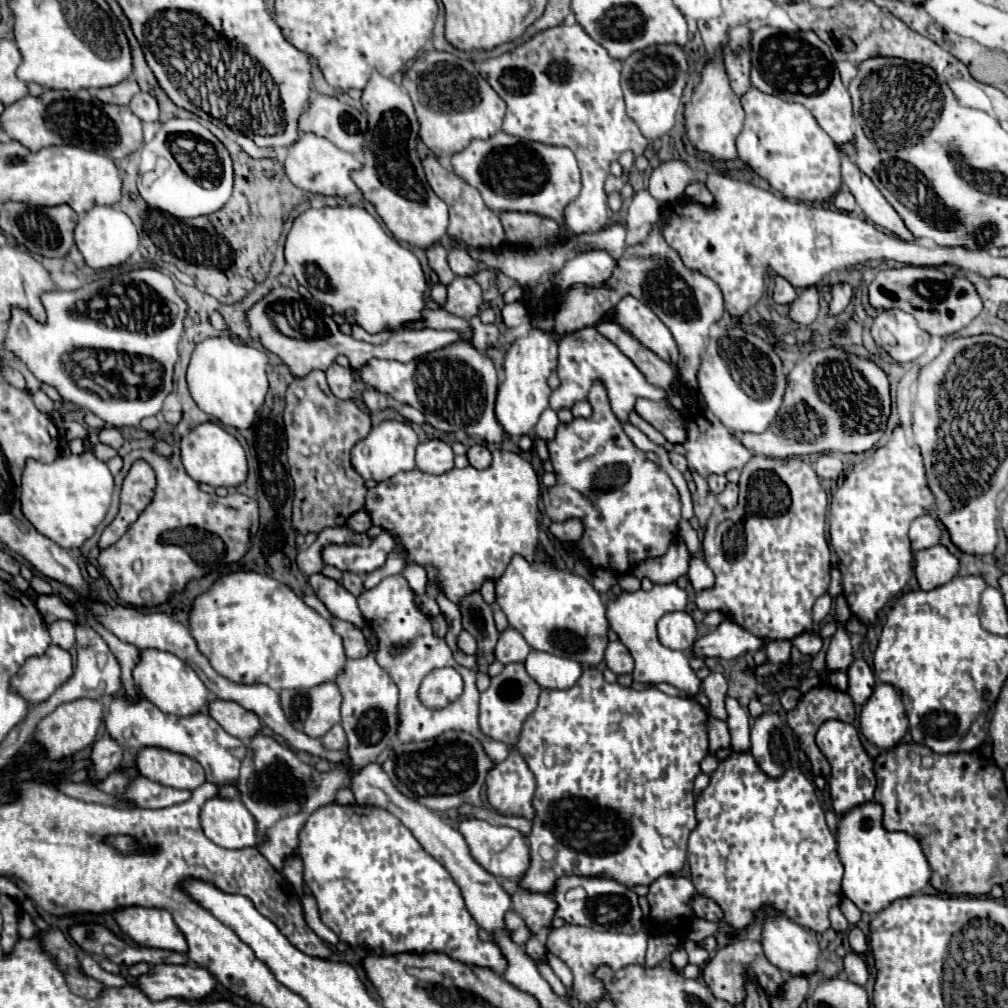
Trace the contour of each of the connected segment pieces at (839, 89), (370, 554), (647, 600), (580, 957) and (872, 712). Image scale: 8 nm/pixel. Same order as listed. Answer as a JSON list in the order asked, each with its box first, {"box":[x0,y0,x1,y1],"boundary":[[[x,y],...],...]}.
[{"box":[752,26,854,148],"boundary":[[[764,26],[752,32],[752,86],[778,96],[786,102],[798,102],[806,106],[820,128],[832,138],[836,148],[854,142],[854,114],[852,114],[852,98],[848,88],[844,86],[838,68],[830,56],[828,46],[814,32],[782,32],[778,28]]]},{"box":[324,530,396,574],"boundary":[[[382,530],[370,546],[356,546],[356,544],[344,544],[344,546],[324,546],[324,564],[332,564],[338,570],[348,570],[356,574],[368,574],[376,568],[380,568],[388,556],[388,552],[396,546],[396,538]]]},{"box":[606,582,700,696],"boundary":[[[670,582],[670,584],[654,584],[654,588],[650,592],[644,592],[644,590],[620,592],[620,596],[610,598],[610,602],[606,604],[610,628],[614,628],[614,632],[618,634],[622,644],[630,650],[630,654],[636,662],[634,672],[632,672],[634,682],[638,682],[638,684],[666,682],[666,684],[672,684],[676,688],[682,688],[690,696],[700,692],[700,680],[696,678],[694,670],[690,668],[684,652],[664,648],[656,636],[656,622],[666,612],[684,610],[686,602],[688,602],[688,594],[676,582]]]},{"box":[546,924,648,1004],"boundary":[[[564,924],[562,928],[552,928],[548,934],[546,948],[550,954],[558,956],[574,974],[574,984],[572,984],[572,996],[580,1002],[592,1004],[602,1000],[608,990],[604,990],[604,982],[600,982],[594,972],[600,966],[610,966],[612,970],[620,970],[630,964],[644,964],[646,956],[646,944],[648,944],[648,934],[636,932],[636,934],[612,934],[612,932],[596,932],[588,930],[584,926],[572,926]]]},{"box":[860,684,908,750],"boundary":[[[878,684],[860,714],[862,734],[882,750],[896,746],[908,732],[908,718],[898,690]]]}]

